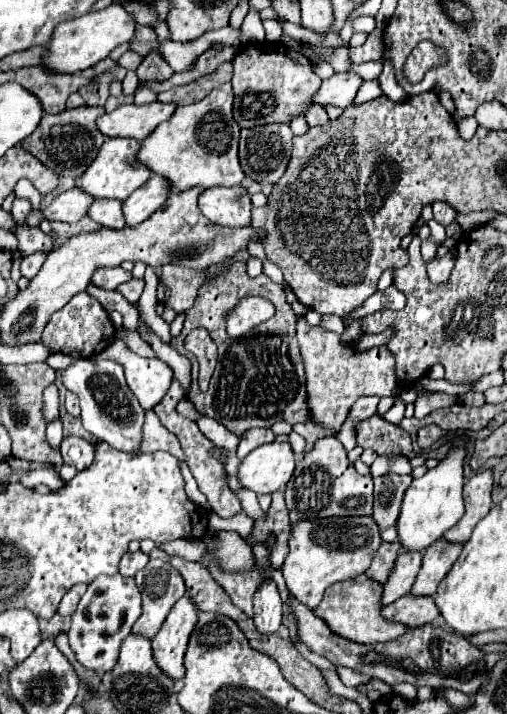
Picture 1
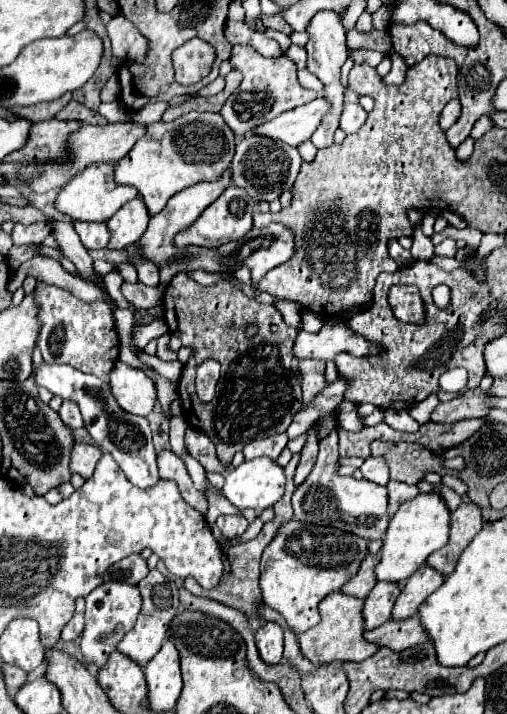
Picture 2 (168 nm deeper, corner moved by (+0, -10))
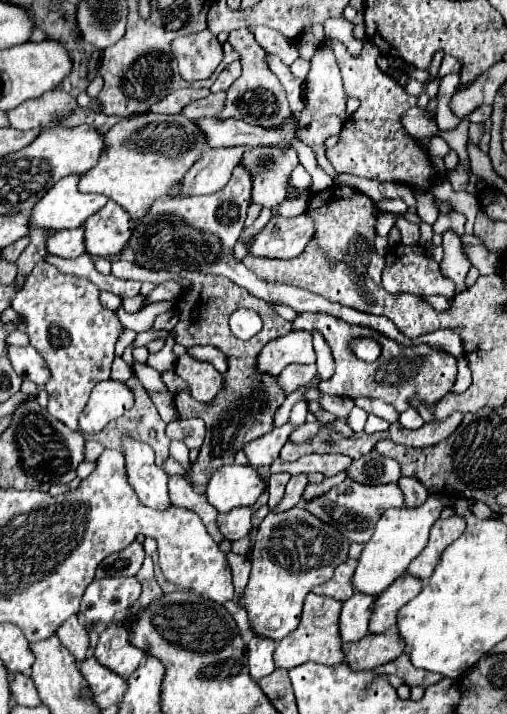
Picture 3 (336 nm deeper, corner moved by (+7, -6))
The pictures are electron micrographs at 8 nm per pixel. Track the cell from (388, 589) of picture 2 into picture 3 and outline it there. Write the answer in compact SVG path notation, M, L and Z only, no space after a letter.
M354 594L342 604L340 614L340 638L342 642L358 642L368 634L368 616L372 612L374 596Z

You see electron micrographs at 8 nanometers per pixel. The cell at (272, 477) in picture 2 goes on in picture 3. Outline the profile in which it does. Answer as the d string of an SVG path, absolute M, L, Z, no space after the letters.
M228 464L210 476L206 484L206 498L218 512L226 514L232 508L252 506L264 488L266 484L256 468Z

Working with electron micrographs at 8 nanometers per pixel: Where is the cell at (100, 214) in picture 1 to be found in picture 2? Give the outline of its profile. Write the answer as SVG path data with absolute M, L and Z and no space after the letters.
M75 222L73 226L87 250L101 250L111 240L105 222Z

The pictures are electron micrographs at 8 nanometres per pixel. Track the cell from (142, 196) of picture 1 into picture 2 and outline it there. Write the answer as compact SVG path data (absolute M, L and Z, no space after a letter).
M137 196L107 220L111 232L111 244L107 248L123 250L135 244L145 234L147 222L149 222L149 210L143 204L143 198Z

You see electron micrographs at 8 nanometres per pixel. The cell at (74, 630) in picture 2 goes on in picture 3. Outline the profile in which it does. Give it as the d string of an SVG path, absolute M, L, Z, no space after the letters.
M76 616L68 618L60 628L58 628L58 638L62 640L62 644L76 656L78 662L82 662L86 658L86 650L90 646L90 638L88 638L88 630L78 622Z

